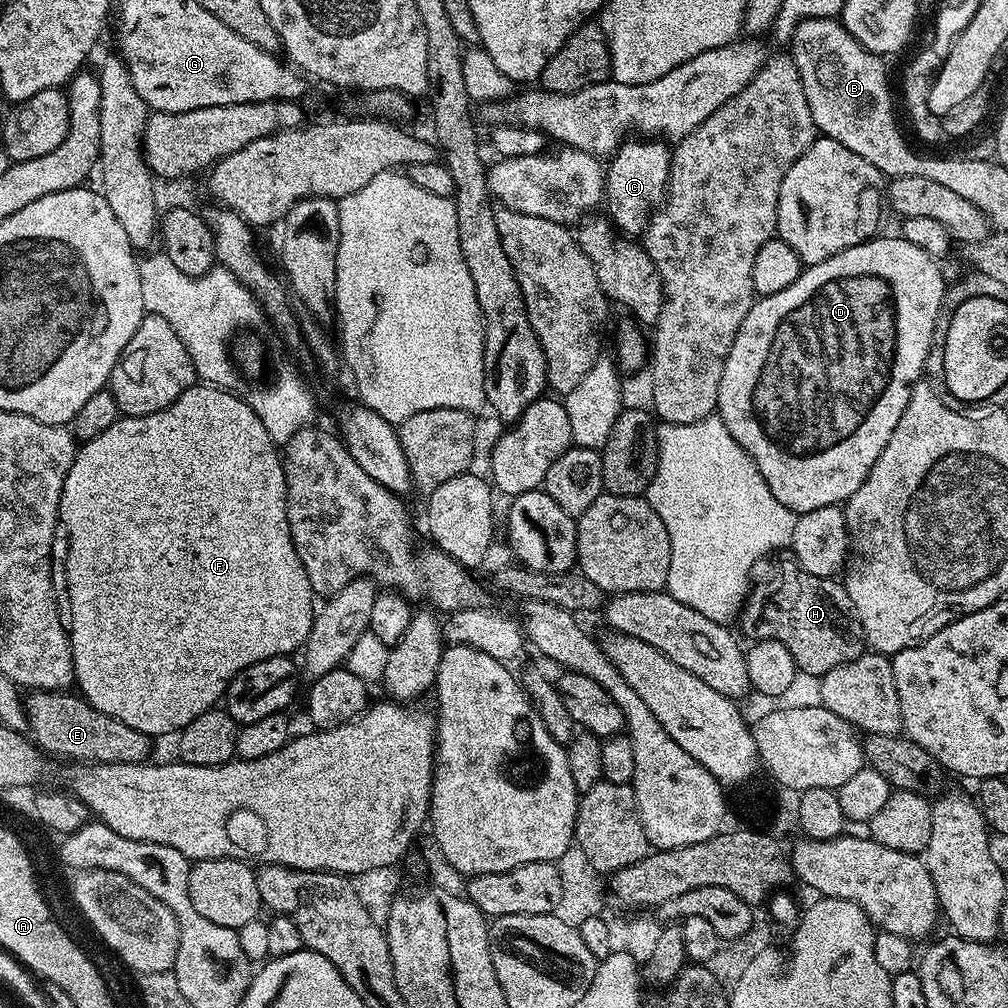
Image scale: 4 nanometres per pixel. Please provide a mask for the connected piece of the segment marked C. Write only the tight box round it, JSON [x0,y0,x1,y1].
[604,138,672,238]

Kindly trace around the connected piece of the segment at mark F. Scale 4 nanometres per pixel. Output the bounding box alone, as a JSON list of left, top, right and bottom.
[59,382,314,738]

